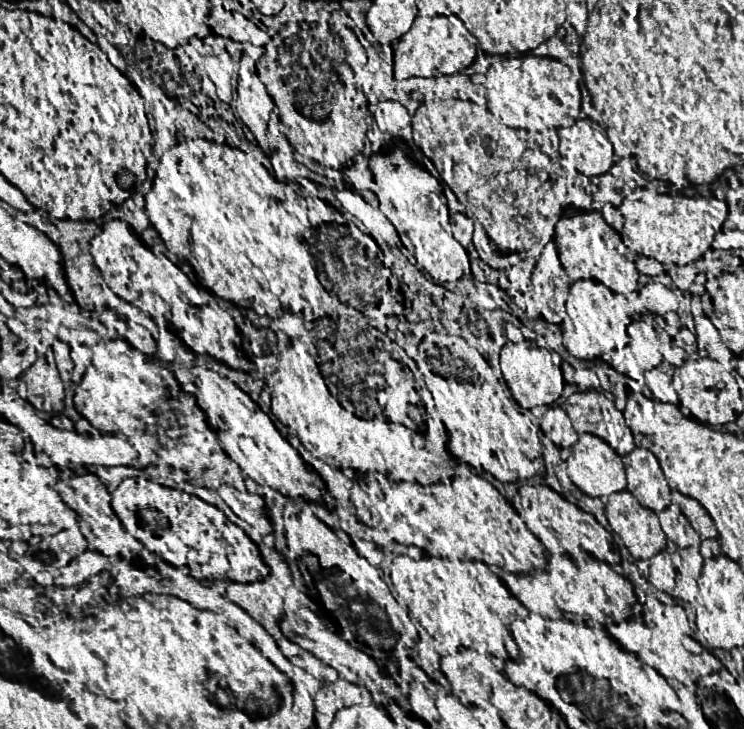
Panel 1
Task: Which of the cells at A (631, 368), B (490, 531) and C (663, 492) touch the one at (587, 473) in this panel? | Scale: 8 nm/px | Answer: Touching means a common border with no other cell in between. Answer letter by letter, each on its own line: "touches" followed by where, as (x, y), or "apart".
A: apart
B: apart
C: touches (623, 472)

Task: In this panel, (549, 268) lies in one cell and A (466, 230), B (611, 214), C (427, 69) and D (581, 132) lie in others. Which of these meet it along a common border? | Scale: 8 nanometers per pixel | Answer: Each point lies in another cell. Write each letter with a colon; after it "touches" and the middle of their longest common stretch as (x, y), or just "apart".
A: apart
B: apart
C: apart
D: apart

